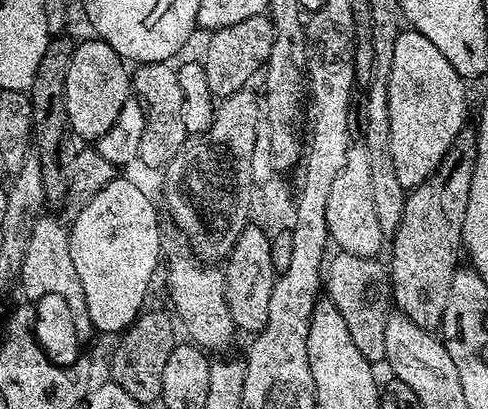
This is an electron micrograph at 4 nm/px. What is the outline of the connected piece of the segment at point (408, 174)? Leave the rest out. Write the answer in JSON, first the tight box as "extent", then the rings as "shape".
{"extent":[387,29,468,189],"shape":[[[404,29],[400,31],[397,37],[397,45],[393,45],[393,65],[391,66],[391,76],[389,77],[389,85],[387,88],[389,89],[389,133],[393,137],[393,169],[397,169],[397,181],[401,181],[401,185],[404,189],[421,185],[434,173],[439,162],[445,157],[449,145],[453,145],[457,133],[463,130],[465,124],[468,122],[467,87],[468,84],[459,76],[457,69],[453,69],[453,65],[449,65],[449,61],[445,61],[441,49],[437,49],[437,45],[433,45],[433,41],[429,41],[429,37],[417,33],[414,29]]]}

